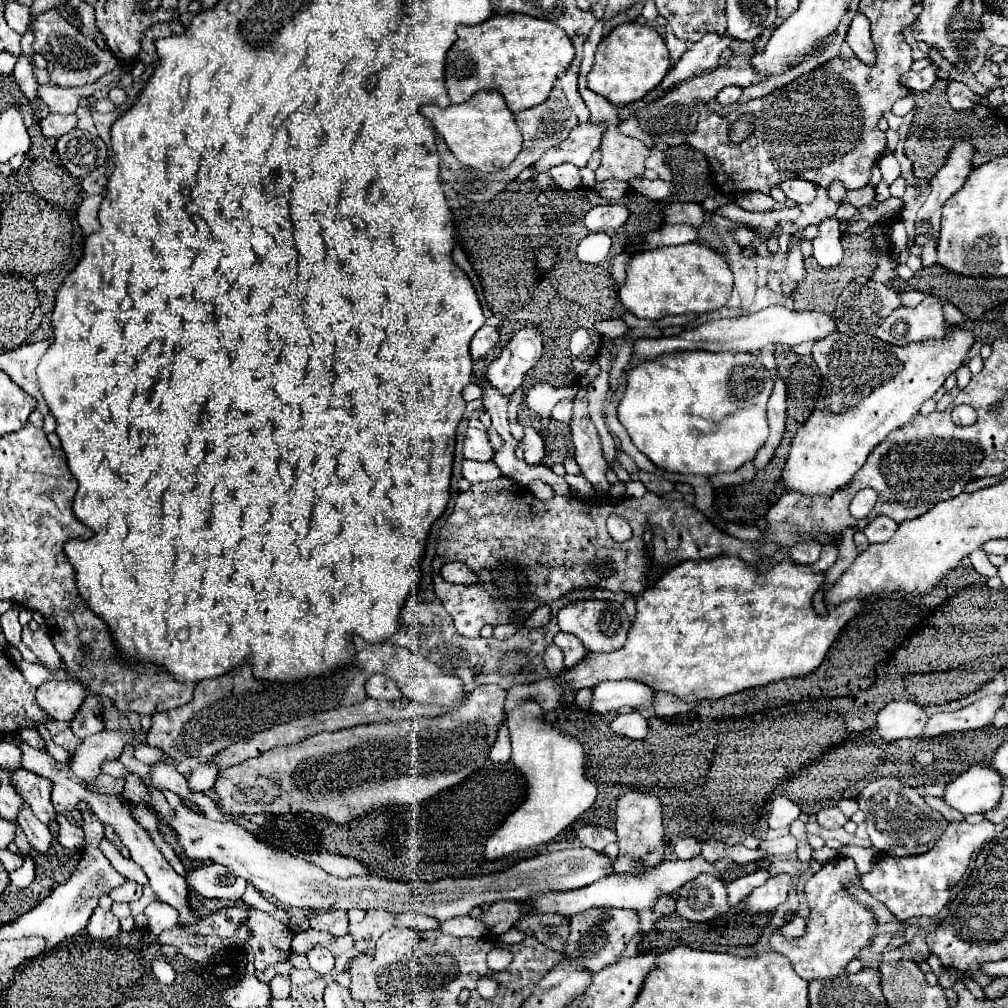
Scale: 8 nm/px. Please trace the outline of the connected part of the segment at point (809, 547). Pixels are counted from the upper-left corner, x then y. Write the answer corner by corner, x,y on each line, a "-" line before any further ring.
800,542
790,552
794,562
798,564
814,564
820,558
820,544
818,542

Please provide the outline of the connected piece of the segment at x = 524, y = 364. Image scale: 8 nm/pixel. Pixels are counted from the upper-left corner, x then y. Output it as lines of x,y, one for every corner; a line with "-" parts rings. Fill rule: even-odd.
526,326
514,334
498,360
488,366
488,380
506,396
510,396
524,376
542,356
542,328

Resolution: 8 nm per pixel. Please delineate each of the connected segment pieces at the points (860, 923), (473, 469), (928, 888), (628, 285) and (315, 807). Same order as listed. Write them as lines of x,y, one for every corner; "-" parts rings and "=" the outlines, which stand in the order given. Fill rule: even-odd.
836,856
830,862
826,862
820,872
816,872
806,884
804,894
808,900
810,916
806,924
806,934
800,938
786,938
780,930
776,930
768,944
774,952
786,956
790,964
794,966
796,974
804,980
820,980
820,978
836,978
838,974
846,974
848,964
852,958
858,956
858,952
868,944
868,940
876,932
876,916
874,912
858,902
854,894
846,890
848,882
854,882
858,878
858,870
852,858
=
464,460
462,464
462,474
466,480
470,482
490,482
494,478
500,478
500,470
498,466
494,466
494,462
474,462
474,460
=
984,820
980,824
948,824
948,830
930,852
906,858
898,858
886,852
880,856
880,862
872,872
860,876
860,882
876,900
886,904
888,910
898,916
898,920
936,916
950,900
952,888
962,880
962,874
966,872
972,854
980,850
986,842
990,842
994,836
996,832
990,820
=
690,242
634,254
626,270
626,282
620,288
620,300
626,310
646,320
678,314
702,316
724,308
730,300
732,286
734,278
728,262
716,250
=
498,684
478,686
468,692
464,704
450,714
398,722
374,722
338,732
320,732
298,744
268,750
238,766
222,770
214,784
214,790
218,794
218,800
214,804
222,814
232,818
242,818
246,814
254,816
308,812
336,824
346,824
364,812
386,808
390,804
422,802
466,780
486,762
494,746
494,738
498,736
498,728
504,722
504,700
506,690

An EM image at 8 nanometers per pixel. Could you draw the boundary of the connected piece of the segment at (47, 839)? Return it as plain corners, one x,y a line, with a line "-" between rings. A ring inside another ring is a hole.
28,806
22,808
22,812
18,814
16,822
18,822
20,828
24,830
24,834
28,836
30,846
32,846
36,852
46,854
48,848
52,846
52,834
50,834
48,826
42,824
42,822
32,814
32,810
30,810

